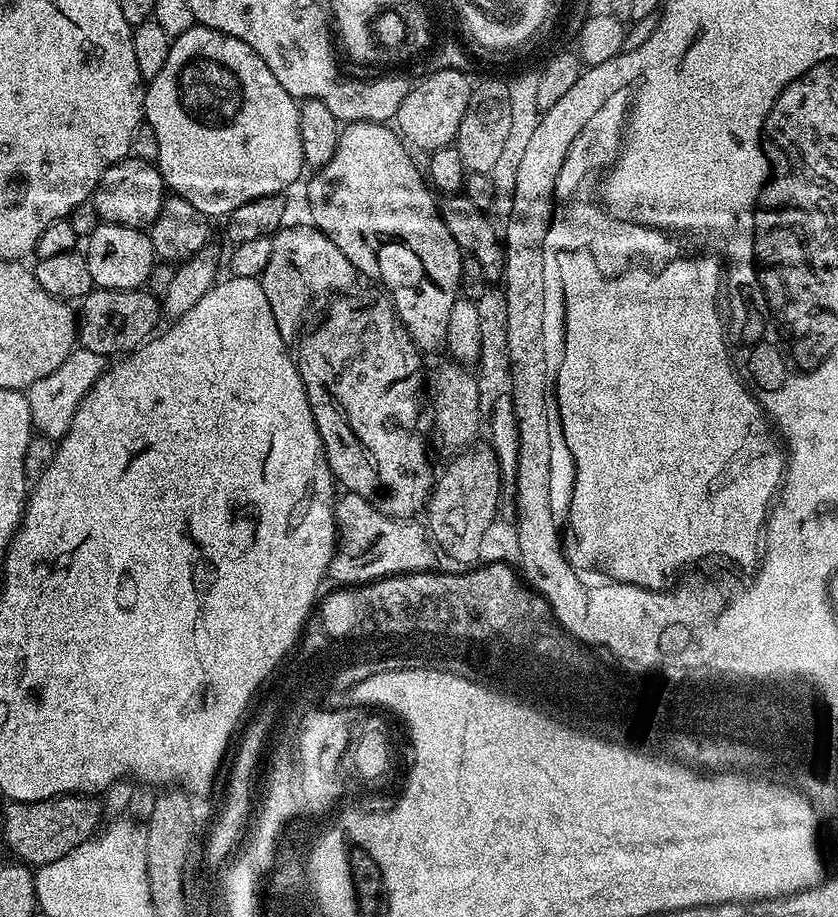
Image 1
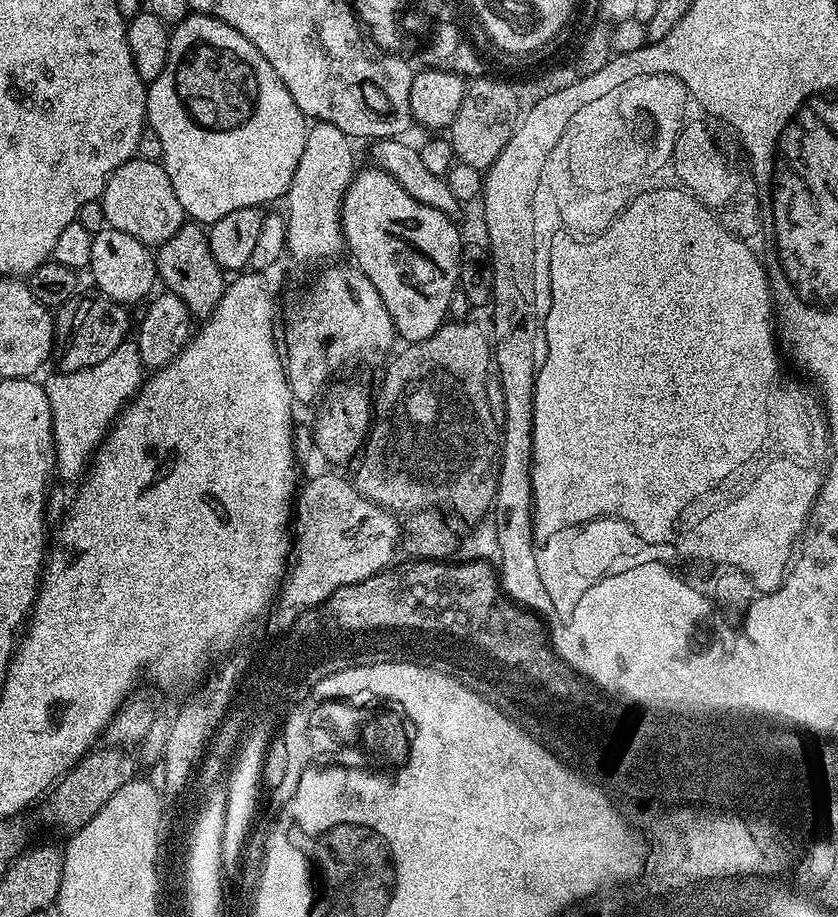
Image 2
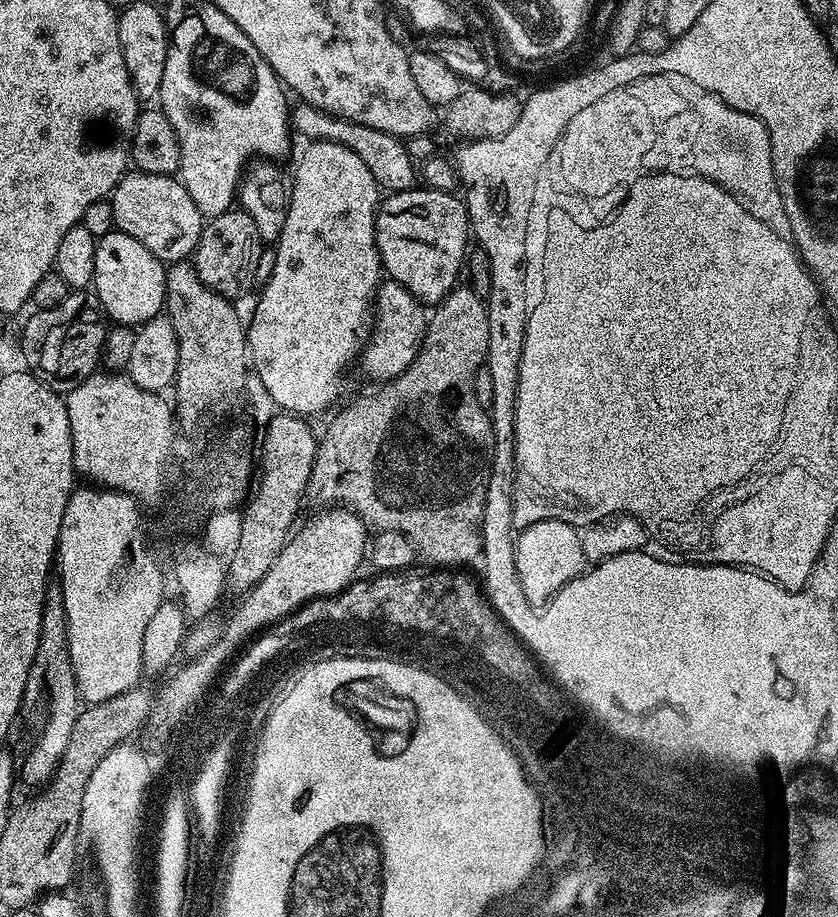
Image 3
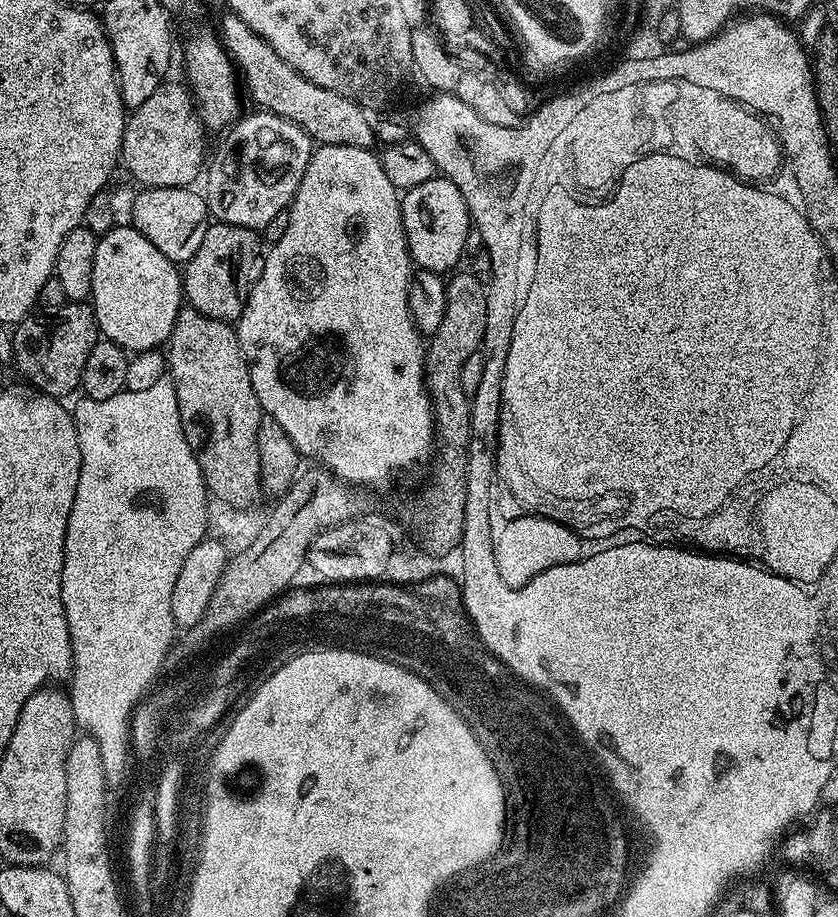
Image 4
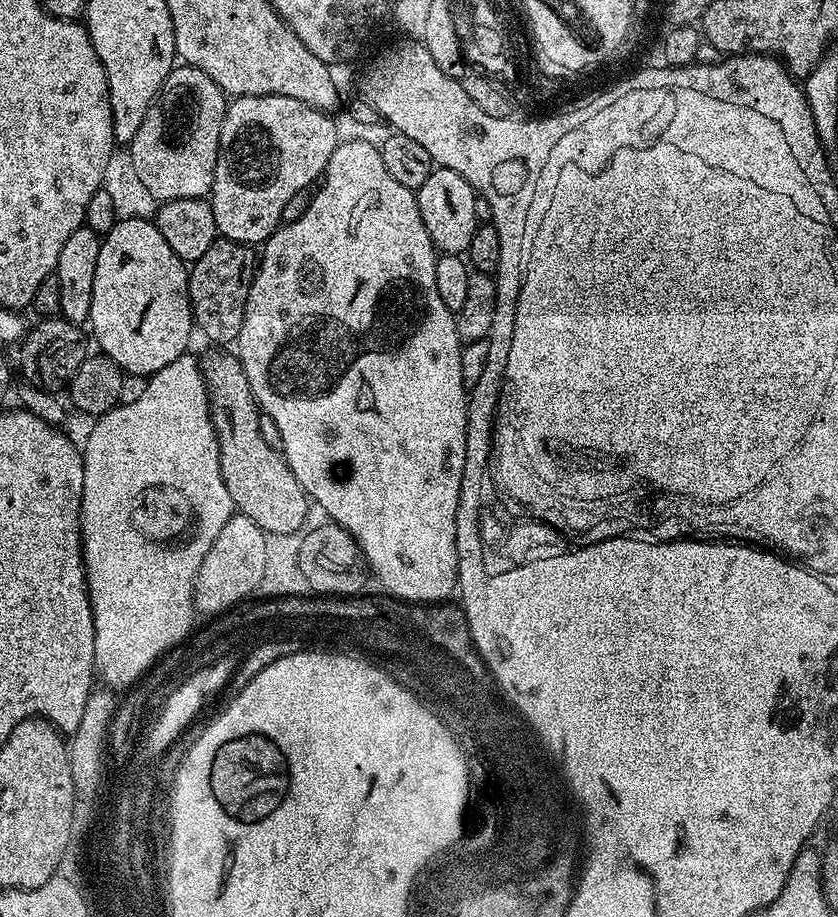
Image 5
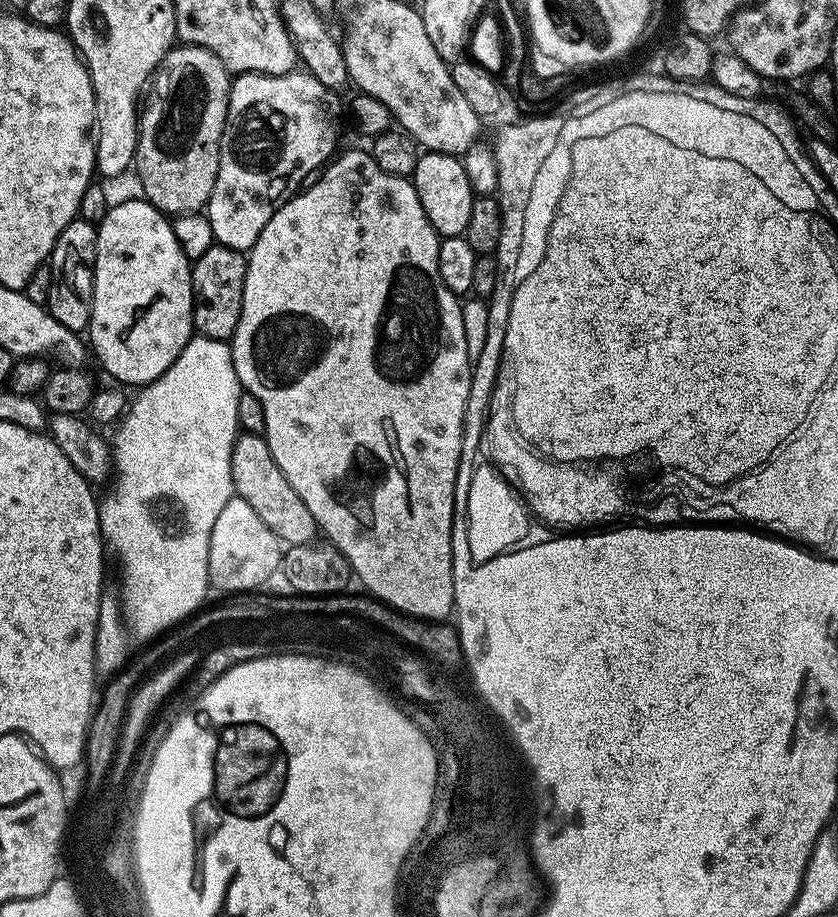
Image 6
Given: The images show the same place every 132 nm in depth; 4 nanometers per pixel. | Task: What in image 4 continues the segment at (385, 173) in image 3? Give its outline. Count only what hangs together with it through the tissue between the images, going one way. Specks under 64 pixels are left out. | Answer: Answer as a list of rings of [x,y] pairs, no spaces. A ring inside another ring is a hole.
[[[224,14],[220,20],[220,28],[218,27],[218,35],[220,41],[224,43],[228,56],[236,65],[239,79],[242,81],[247,95],[248,92],[252,95],[252,100],[256,103],[253,105],[259,106],[265,112],[273,112],[298,126],[302,126],[302,130],[306,130],[308,137],[317,145],[333,144],[334,146],[372,148],[377,143],[373,121],[368,121],[364,117],[365,109],[361,105],[356,104],[350,98],[342,98],[342,94],[334,94],[334,90],[314,86],[314,82],[302,78],[302,74],[298,74],[298,70],[294,70],[294,66],[286,66],[286,62],[282,62],[282,58],[278,58],[275,50],[261,36],[254,34],[254,30],[250,30],[250,26],[246,26],[246,22],[242,22],[242,18]]]

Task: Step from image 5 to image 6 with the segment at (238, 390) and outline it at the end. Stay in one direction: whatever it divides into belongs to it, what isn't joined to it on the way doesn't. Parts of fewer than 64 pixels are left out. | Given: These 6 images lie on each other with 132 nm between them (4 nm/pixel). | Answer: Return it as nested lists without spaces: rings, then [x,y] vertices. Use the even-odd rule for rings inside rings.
[[[243,433],[236,441],[236,451],[232,458],[232,482],[237,495],[254,507],[258,520],[266,522],[281,541],[292,547],[313,543],[318,534],[314,516],[306,508],[297,491],[286,481],[282,470],[274,462],[269,446],[261,435]]]

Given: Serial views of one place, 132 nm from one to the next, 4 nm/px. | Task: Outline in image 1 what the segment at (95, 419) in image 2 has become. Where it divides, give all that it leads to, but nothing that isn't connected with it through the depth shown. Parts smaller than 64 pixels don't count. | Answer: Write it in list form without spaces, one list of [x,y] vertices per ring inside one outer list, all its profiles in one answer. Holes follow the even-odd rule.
[[[76,347],[62,362],[58,369],[45,377],[38,379],[26,390],[28,401],[30,402],[31,420],[33,429],[42,436],[53,442],[58,442],[61,437],[68,432],[70,422],[97,378],[107,371],[108,360],[100,354],[95,354],[92,350]]]

